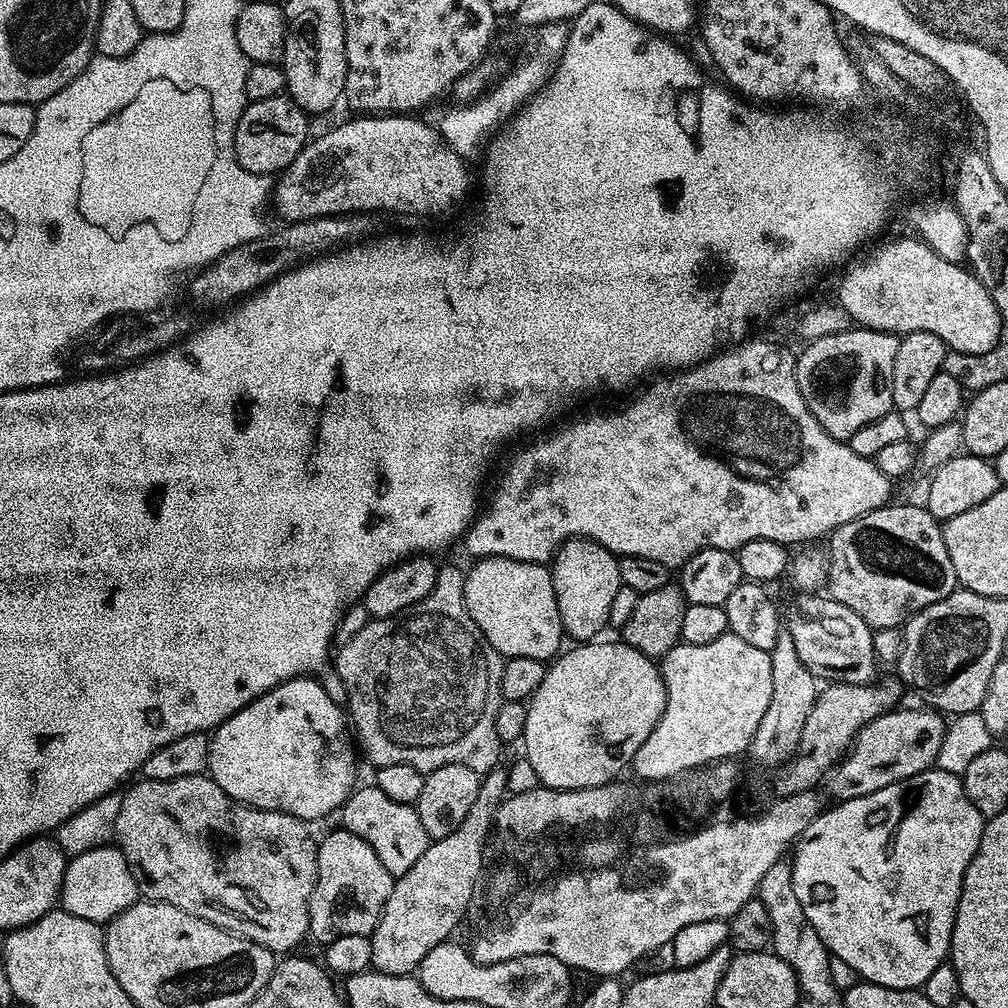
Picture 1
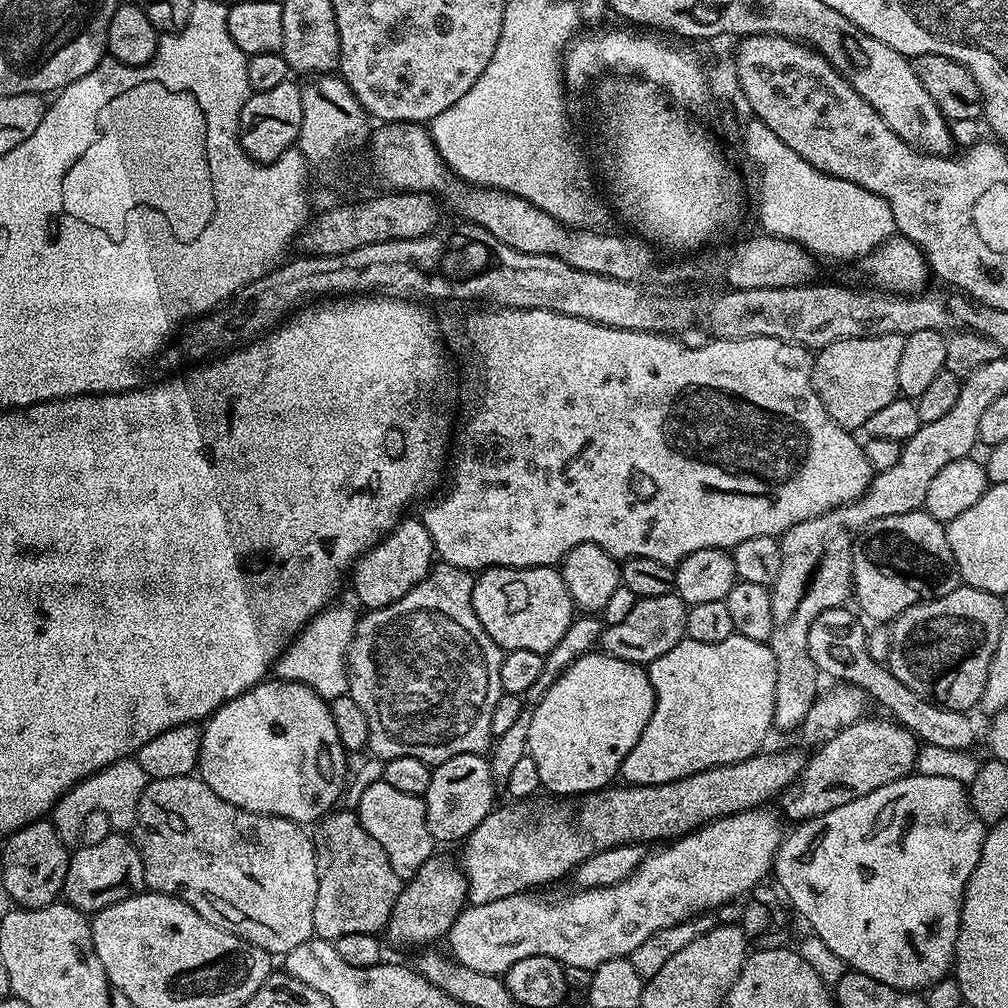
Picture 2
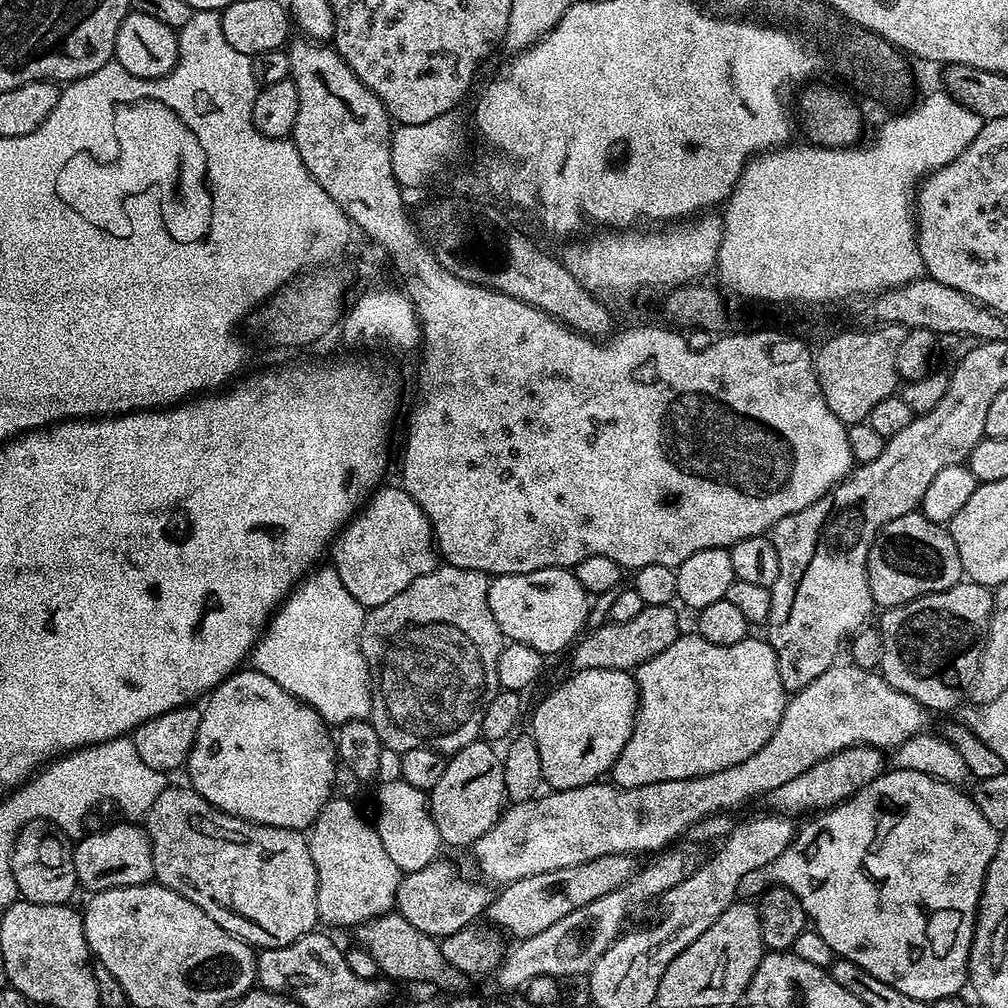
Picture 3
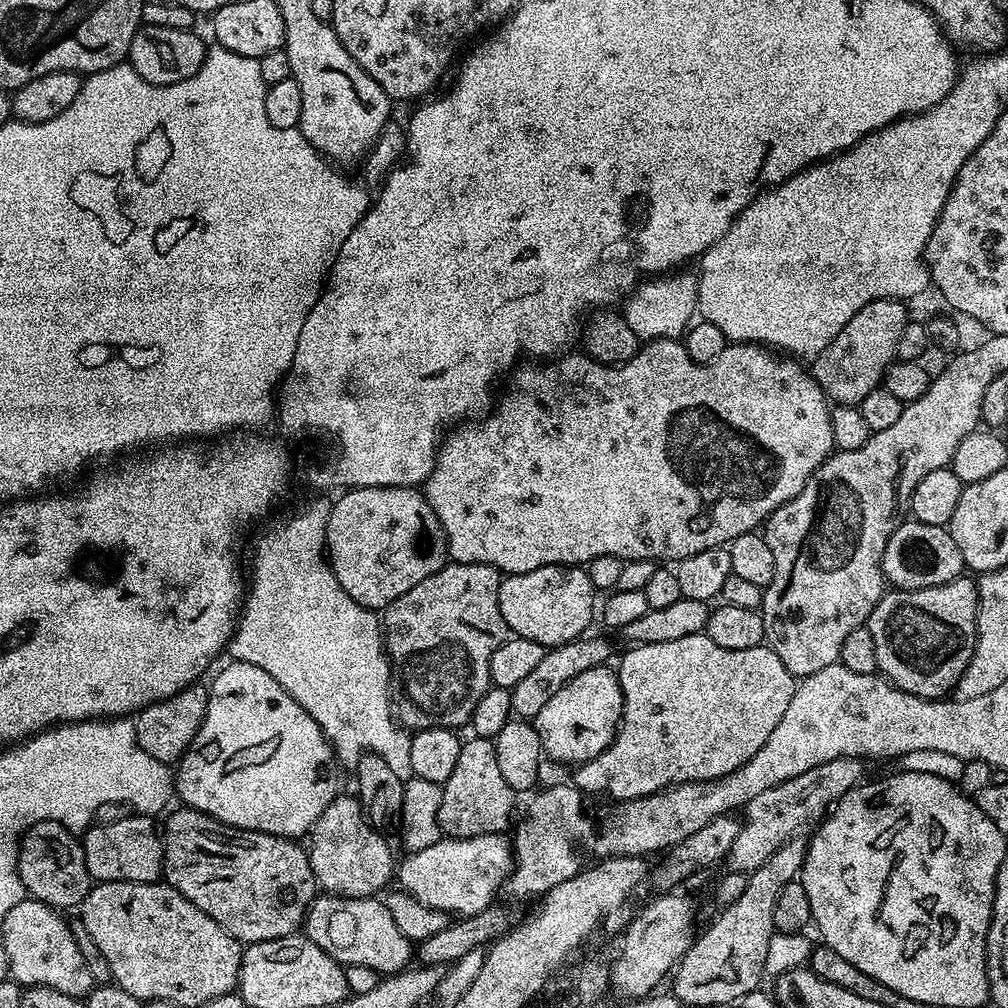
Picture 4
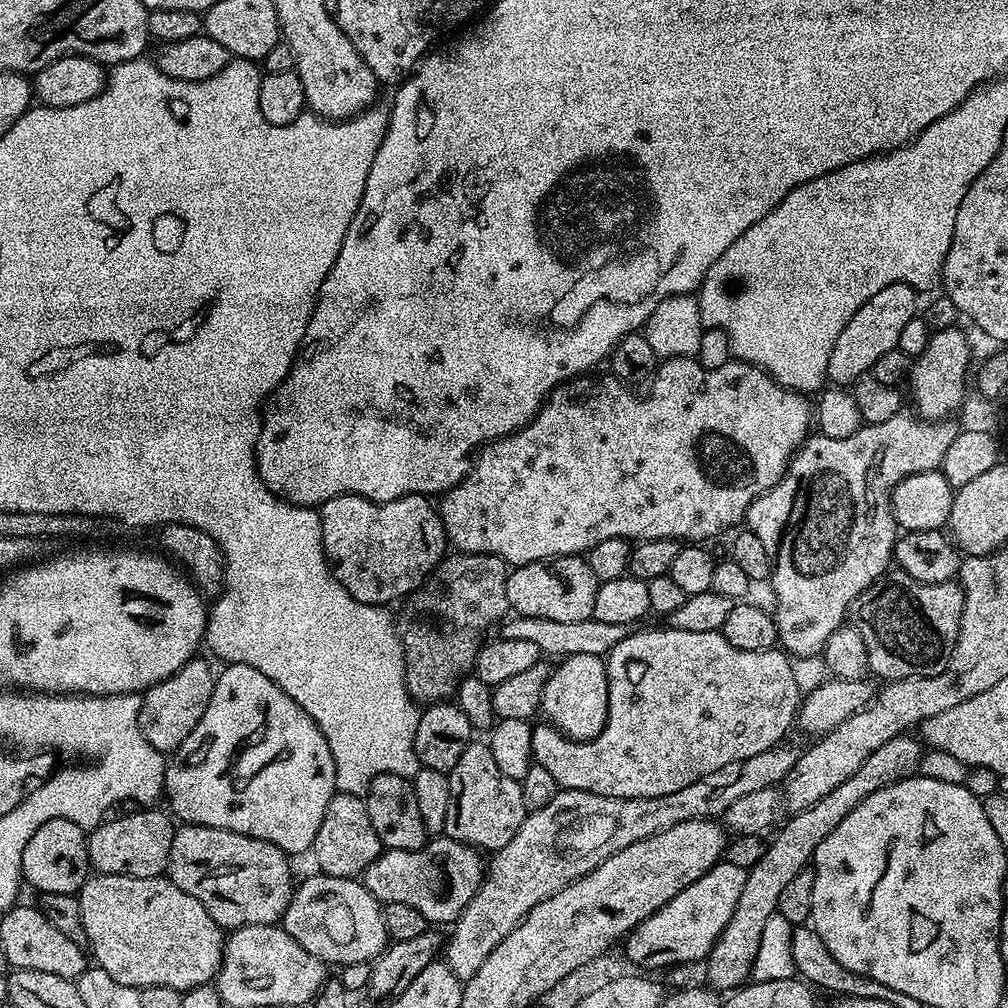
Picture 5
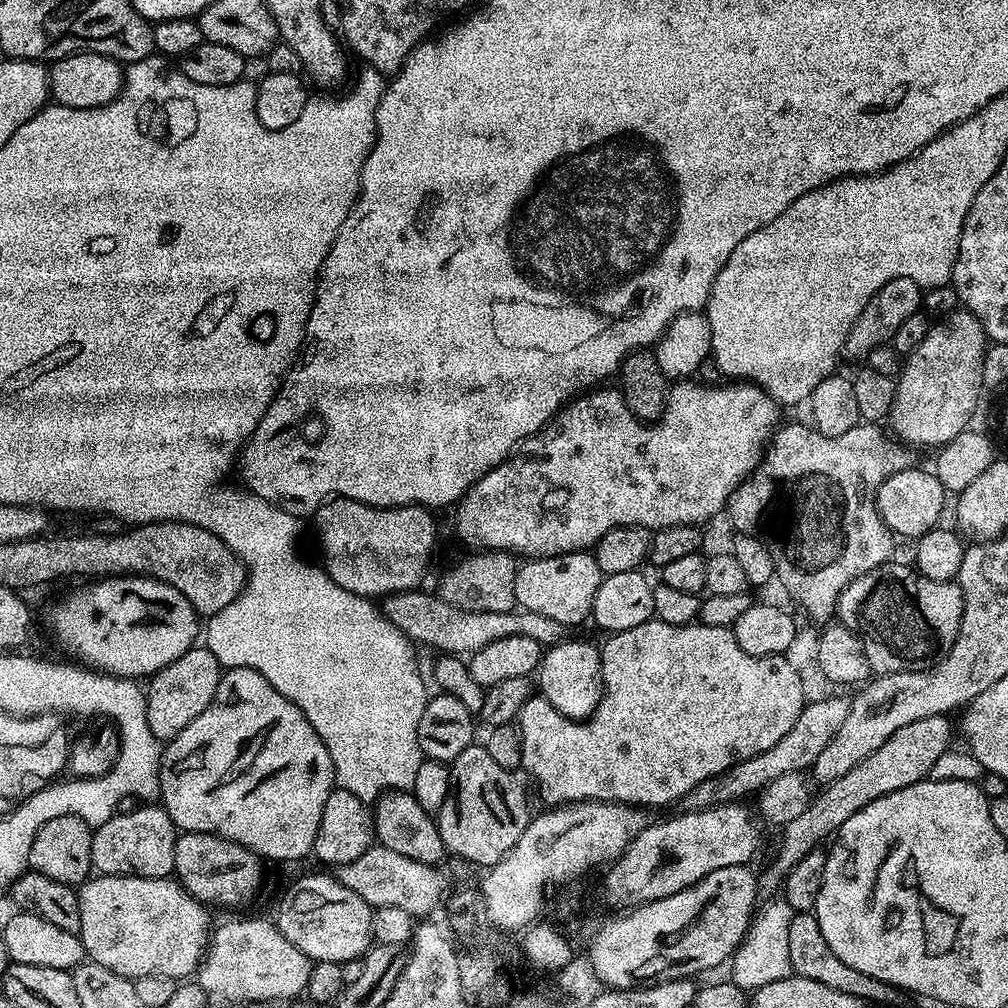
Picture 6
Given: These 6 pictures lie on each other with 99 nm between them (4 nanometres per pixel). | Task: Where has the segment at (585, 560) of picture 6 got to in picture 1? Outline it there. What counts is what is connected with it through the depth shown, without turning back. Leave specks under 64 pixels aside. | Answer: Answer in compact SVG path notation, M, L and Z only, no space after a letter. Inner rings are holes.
M486 556L473 564L476 565L467 569L464 578L464 601L470 618L474 618L486 642L490 642L490 646L494 646L494 650L504 658L517 656L551 661L561 651L560 639L566 636L562 618L558 614L558 598L554 594L551 571L544 564L511 560L506 556Z

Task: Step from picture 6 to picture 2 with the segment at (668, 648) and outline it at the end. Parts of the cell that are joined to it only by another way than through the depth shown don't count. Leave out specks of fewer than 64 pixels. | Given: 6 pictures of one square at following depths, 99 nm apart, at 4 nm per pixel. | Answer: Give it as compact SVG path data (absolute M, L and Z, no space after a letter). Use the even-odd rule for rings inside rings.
M735 634L730 638L726 638L726 642L714 642L713 644L694 642L685 638L678 642L678 646L674 646L674 650L666 650L666 654L662 654L662 658L658 658L653 664L647 665L646 671L650 682L654 686L656 705L654 706L654 714L650 718L650 722L646 722L646 730L642 730L642 738L638 738L634 750L630 750L630 754L626 754L626 758L620 767L620 776L625 785L674 782L675 780L692 776L696 772L705 772L708 768L717 768L723 764L737 764L746 758L757 755L763 749L760 747L763 746L764 739L768 736L768 731L773 731L774 728L772 719L776 709L774 706L776 667L774 666L774 654L767 643L752 642L750 638Z

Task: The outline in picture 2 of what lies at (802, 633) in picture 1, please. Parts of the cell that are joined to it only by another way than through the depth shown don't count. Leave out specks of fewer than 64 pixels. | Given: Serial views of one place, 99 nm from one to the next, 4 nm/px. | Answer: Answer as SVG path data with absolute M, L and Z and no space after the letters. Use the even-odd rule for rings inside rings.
M842 606L831 608L820 614L811 624L808 645L817 671L825 677L828 675L834 678L833 681L855 684L857 688L863 689L871 699L873 697L878 700L882 707L892 713L893 715L889 715L903 728L910 730L919 741L947 749L971 749L976 734L970 716L965 712L930 703L908 686L903 686L885 665L875 662L867 653L865 625L862 626L848 610Z

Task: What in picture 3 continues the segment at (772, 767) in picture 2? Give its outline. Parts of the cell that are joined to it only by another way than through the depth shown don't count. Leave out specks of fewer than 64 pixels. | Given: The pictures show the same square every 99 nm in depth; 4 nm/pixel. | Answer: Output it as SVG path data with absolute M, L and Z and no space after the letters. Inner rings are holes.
M437 858L422 870L401 875L398 894L396 895L395 911L399 912L402 918L406 918L406 922L410 922L410 926L414 926L414 930L422 930L422 934L433 938L450 936L462 931L463 928L475 925L479 921L476 919L487 913L493 898L493 893L487 892L483 888L483 886L485 887L483 883L480 883L481 885L475 884L472 880L459 880L458 877L452 876L452 864L444 859Z

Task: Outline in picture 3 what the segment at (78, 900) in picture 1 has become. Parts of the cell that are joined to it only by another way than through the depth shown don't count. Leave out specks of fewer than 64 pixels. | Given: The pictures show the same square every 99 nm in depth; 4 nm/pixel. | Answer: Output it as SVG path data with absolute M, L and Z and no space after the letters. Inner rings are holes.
M119 822L101 832L81 835L75 841L74 870L76 882L85 893L101 892L111 888L125 888L149 883L153 879L154 858L147 831L136 822Z

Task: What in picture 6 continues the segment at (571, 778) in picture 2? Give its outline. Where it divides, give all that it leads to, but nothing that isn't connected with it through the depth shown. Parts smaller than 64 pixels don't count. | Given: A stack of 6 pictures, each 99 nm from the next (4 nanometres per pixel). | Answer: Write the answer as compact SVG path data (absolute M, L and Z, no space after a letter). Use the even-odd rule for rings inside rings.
M565 638L559 644L551 645L540 657L539 676L539 695L545 696L554 710L574 721L588 719L604 696L600 648L588 640Z

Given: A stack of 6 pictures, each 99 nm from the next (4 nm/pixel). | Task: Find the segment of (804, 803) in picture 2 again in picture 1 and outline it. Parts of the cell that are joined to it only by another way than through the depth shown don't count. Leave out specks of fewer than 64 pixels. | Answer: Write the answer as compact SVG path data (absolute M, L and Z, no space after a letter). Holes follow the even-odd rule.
M896 708L871 720L859 732L845 759L827 777L825 793L835 801L862 797L928 771L936 763L942 738L947 732L945 717L933 709Z

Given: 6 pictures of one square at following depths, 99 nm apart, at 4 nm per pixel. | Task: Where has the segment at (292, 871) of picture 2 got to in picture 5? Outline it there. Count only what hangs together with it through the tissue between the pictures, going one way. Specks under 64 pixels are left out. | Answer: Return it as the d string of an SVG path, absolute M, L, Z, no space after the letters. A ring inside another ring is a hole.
M184 824L176 828L170 846L167 877L173 880L186 894L198 898L202 906L214 918L214 922L225 930L235 930L245 924L276 924L283 921L284 911L294 891L292 868L288 865L289 853L262 838L250 838L221 828L201 824Z

